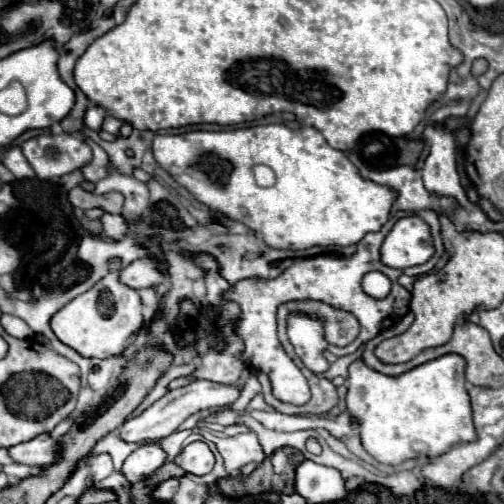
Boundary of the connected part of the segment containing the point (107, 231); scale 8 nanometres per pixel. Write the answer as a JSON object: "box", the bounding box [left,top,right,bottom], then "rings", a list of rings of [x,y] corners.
{"box":[101,213,129,239],"rings":[[[103,213],[101,217],[101,223],[103,223],[103,235],[109,237],[109,239],[123,239],[127,233],[129,233],[129,219],[123,217],[123,215],[113,215],[113,213]]]}

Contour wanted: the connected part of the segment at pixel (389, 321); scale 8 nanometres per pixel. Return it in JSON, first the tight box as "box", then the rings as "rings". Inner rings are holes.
{"box":[225,209,443,405],"rings":[[[431,209],[422,210],[420,211],[420,216],[426,223],[429,223],[435,248],[435,253],[429,259],[429,263],[417,265],[417,267],[409,267],[405,271],[391,269],[391,267],[383,265],[379,261],[379,247],[381,247],[385,235],[391,231],[393,223],[399,217],[405,215],[405,211],[397,211],[381,227],[381,231],[365,235],[365,239],[361,239],[357,251],[351,257],[315,255],[315,257],[307,257],[307,259],[295,259],[295,263],[291,267],[287,267],[275,279],[241,279],[241,283],[237,283],[237,287],[229,289],[229,295],[225,295],[225,299],[233,299],[235,303],[241,305],[241,319],[237,319],[237,335],[241,335],[241,341],[245,343],[245,355],[241,355],[241,359],[245,359],[245,363],[249,367],[253,367],[255,371],[263,371],[269,377],[273,395],[279,401],[285,401],[285,403],[291,403],[291,405],[305,405],[309,401],[309,397],[311,397],[307,379],[303,377],[299,367],[287,357],[287,353],[283,351],[283,347],[279,343],[279,337],[277,337],[277,307],[281,303],[301,301],[301,299],[317,299],[317,301],[329,303],[335,309],[343,309],[343,311],[353,313],[357,317],[357,321],[361,323],[361,333],[349,347],[361,347],[363,343],[367,343],[369,339],[379,335],[383,329],[389,329],[393,323],[397,323],[409,311],[411,293],[405,287],[401,287],[397,283],[397,279],[399,279],[401,273],[419,275],[419,273],[431,271],[435,267],[435,263],[439,261],[439,257],[443,255],[443,241],[441,241],[441,229],[437,213],[431,211]],[[369,271],[381,271],[393,283],[391,293],[385,299],[381,299],[381,301],[375,301],[375,299],[367,297],[365,293],[361,293],[361,287],[359,287],[361,279]]]}

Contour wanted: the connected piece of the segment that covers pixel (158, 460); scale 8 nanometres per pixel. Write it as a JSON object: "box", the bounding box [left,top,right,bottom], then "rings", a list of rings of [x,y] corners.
{"box":[123,443,165,483],"rings":[[[155,443],[139,447],[135,453],[131,453],[123,465],[123,475],[129,483],[137,483],[139,479],[155,473],[165,463],[165,453]]]}

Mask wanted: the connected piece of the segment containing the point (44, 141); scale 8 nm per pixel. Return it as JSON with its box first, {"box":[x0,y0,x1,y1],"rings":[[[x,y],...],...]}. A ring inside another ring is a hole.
{"box":[23,133,93,179],"rings":[[[69,133],[41,135],[25,141],[23,155],[41,179],[63,177],[91,163],[93,153],[85,139]]]}

